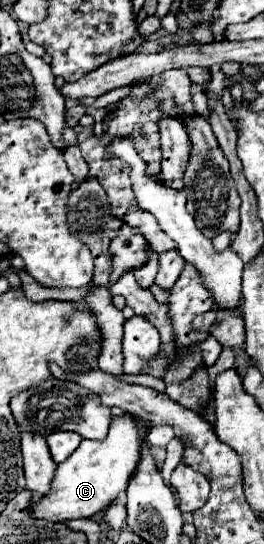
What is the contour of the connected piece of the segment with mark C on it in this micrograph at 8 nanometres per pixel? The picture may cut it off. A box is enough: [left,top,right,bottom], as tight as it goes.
[31,413,149,523]

